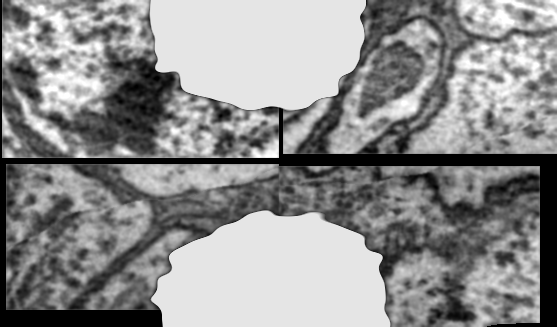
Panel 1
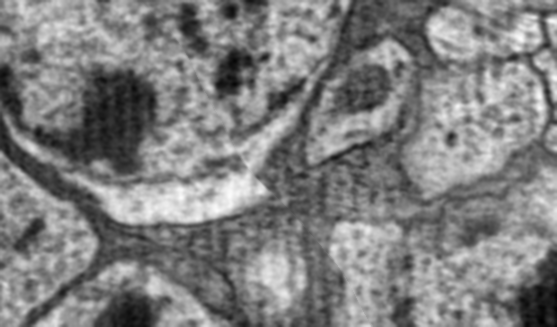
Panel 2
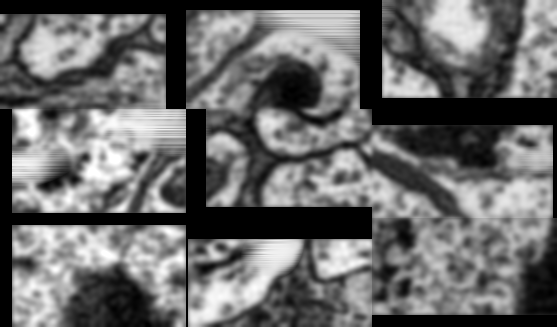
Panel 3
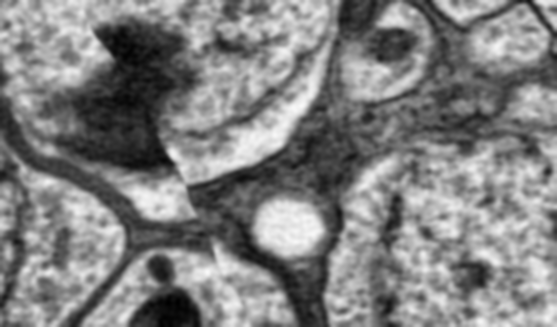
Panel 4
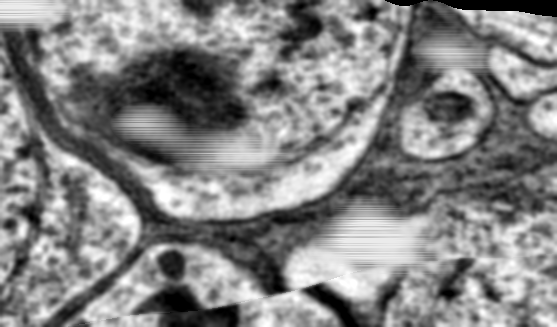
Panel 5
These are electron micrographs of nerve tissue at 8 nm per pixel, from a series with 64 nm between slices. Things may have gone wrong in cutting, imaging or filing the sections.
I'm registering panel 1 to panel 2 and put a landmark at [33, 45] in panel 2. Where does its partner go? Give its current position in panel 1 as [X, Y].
[48, 33]

